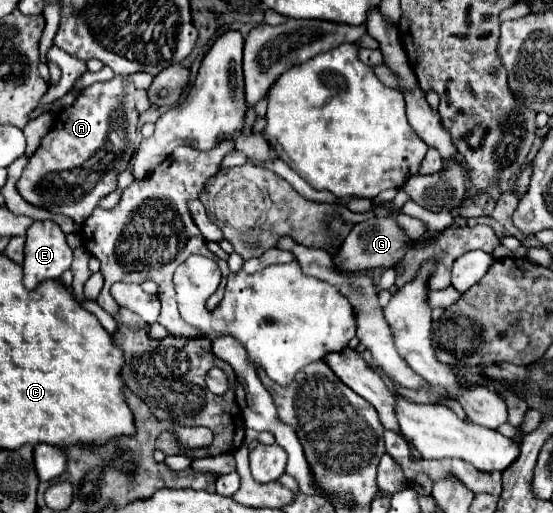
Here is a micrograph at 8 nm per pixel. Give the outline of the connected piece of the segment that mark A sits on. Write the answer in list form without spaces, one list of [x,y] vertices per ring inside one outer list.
[[[114,76],[110,82],[96,82],[88,86],[70,108],[62,110],[60,112],[62,116],[58,118],[58,126],[54,126],[46,134],[40,148],[26,164],[22,178],[18,180],[20,196],[34,206],[50,210],[54,214],[70,216],[74,222],[82,224],[90,216],[90,212],[98,206],[98,200],[116,190],[118,174],[128,168],[130,156],[134,156],[134,150],[138,150],[138,142],[136,142],[138,110],[134,108],[134,100],[132,100],[134,90],[136,88],[132,86],[130,78]]]

